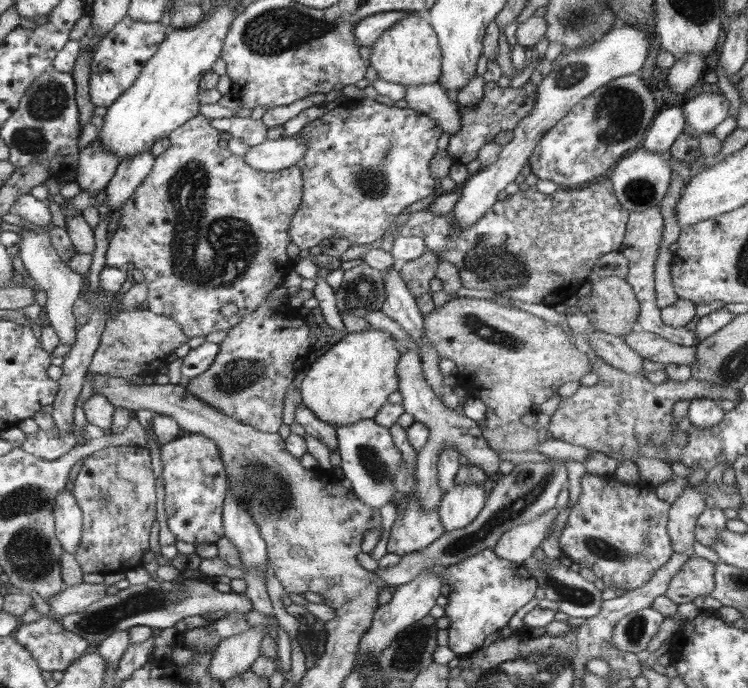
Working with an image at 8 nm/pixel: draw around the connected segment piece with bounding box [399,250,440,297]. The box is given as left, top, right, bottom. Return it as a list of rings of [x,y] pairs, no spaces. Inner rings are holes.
[[[427,250],[416,260],[400,263],[399,272],[416,297],[430,292],[431,280],[435,277],[440,258]]]

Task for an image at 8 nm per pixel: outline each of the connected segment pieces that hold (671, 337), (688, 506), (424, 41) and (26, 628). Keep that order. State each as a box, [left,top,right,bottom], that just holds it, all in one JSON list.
[[619,206,702,347],[668,486,707,554],[370,13,440,86],[13,616,90,672]]

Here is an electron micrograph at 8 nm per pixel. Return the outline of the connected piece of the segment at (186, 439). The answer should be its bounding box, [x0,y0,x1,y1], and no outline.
[159,433,228,544]

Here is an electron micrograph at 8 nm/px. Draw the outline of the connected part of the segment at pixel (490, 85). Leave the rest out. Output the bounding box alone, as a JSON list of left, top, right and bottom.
[445,58,555,165]

